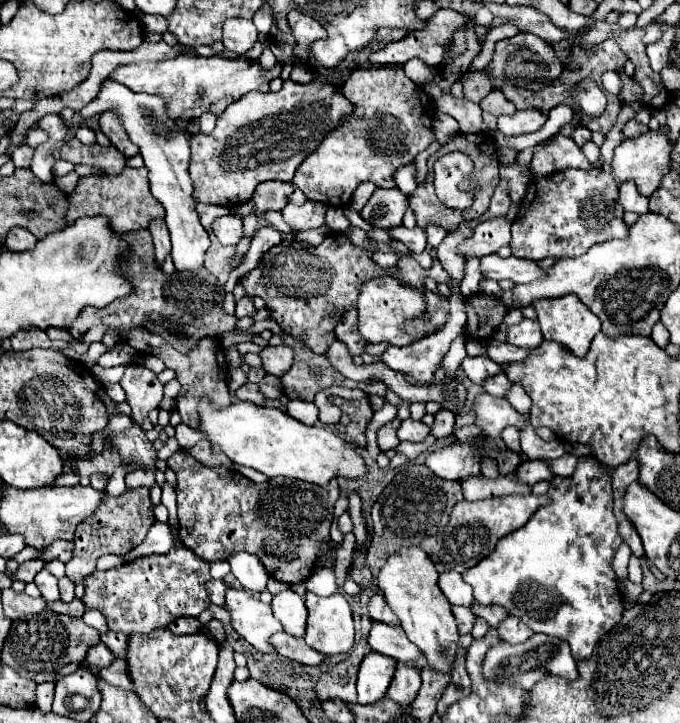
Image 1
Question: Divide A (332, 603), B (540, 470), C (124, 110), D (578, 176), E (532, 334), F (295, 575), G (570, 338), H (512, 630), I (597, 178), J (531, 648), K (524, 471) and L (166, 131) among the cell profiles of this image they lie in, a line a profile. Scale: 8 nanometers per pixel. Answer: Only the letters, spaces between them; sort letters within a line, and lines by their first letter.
A
B K
C L
D I
E
F
G
H
J

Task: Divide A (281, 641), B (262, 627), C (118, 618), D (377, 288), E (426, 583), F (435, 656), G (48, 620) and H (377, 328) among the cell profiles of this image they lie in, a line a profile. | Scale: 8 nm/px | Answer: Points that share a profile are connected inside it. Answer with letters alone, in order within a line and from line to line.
A
B
C
D H
E F
G

